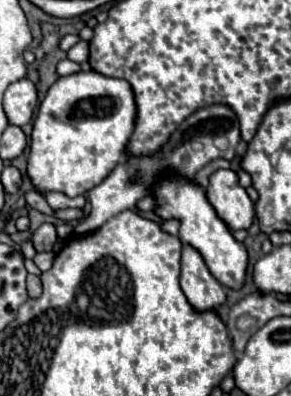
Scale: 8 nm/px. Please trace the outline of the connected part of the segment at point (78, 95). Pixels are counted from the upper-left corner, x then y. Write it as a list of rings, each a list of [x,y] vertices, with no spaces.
[[[80,71],[74,75],[58,77],[56,83],[48,89],[44,101],[40,103],[38,115],[34,119],[30,157],[28,157],[28,175],[40,193],[62,191],[68,197],[84,195],[94,187],[94,183],[102,183],[106,175],[116,167],[122,159],[124,149],[128,145],[130,135],[134,133],[136,123],[136,101],[134,91],[126,79],[106,77],[96,71]]]

